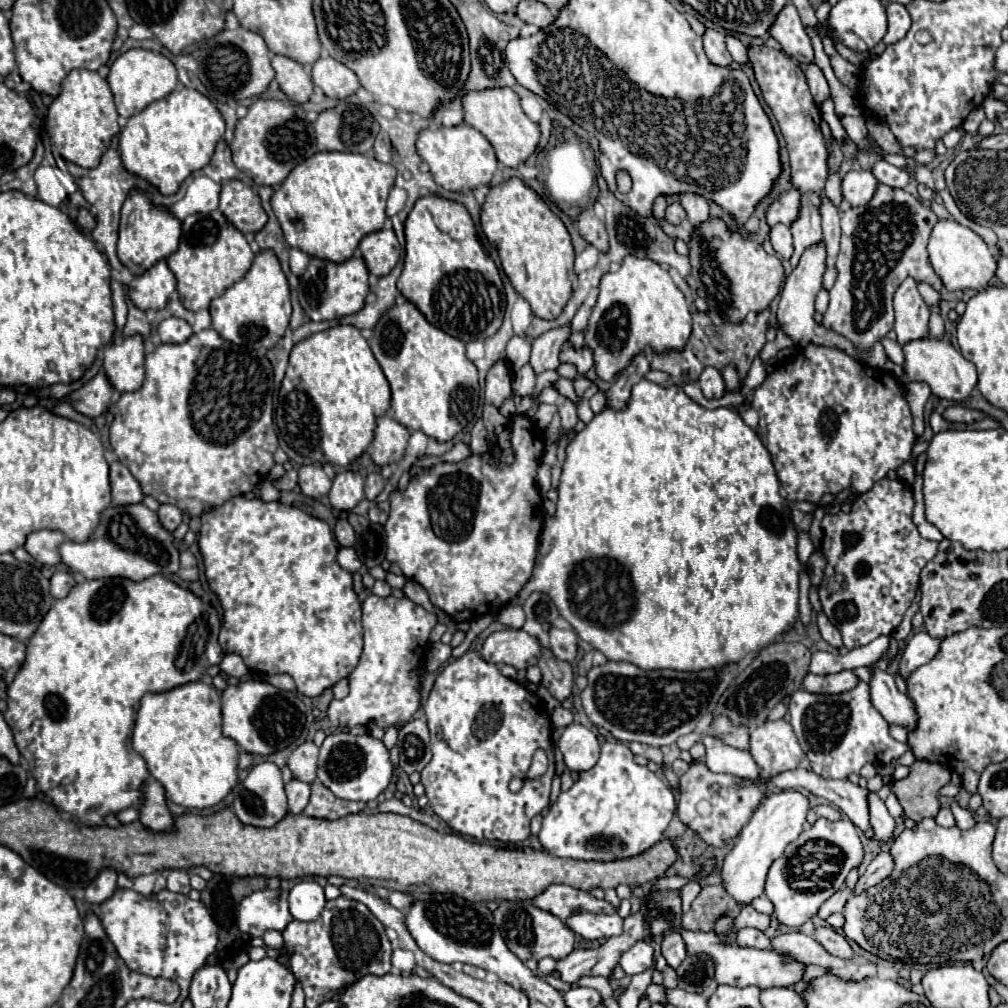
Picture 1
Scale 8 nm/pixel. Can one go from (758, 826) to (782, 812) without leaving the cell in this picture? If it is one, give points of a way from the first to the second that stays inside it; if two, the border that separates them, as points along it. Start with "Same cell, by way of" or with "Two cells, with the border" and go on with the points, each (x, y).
Same cell, by way of (770, 822)

